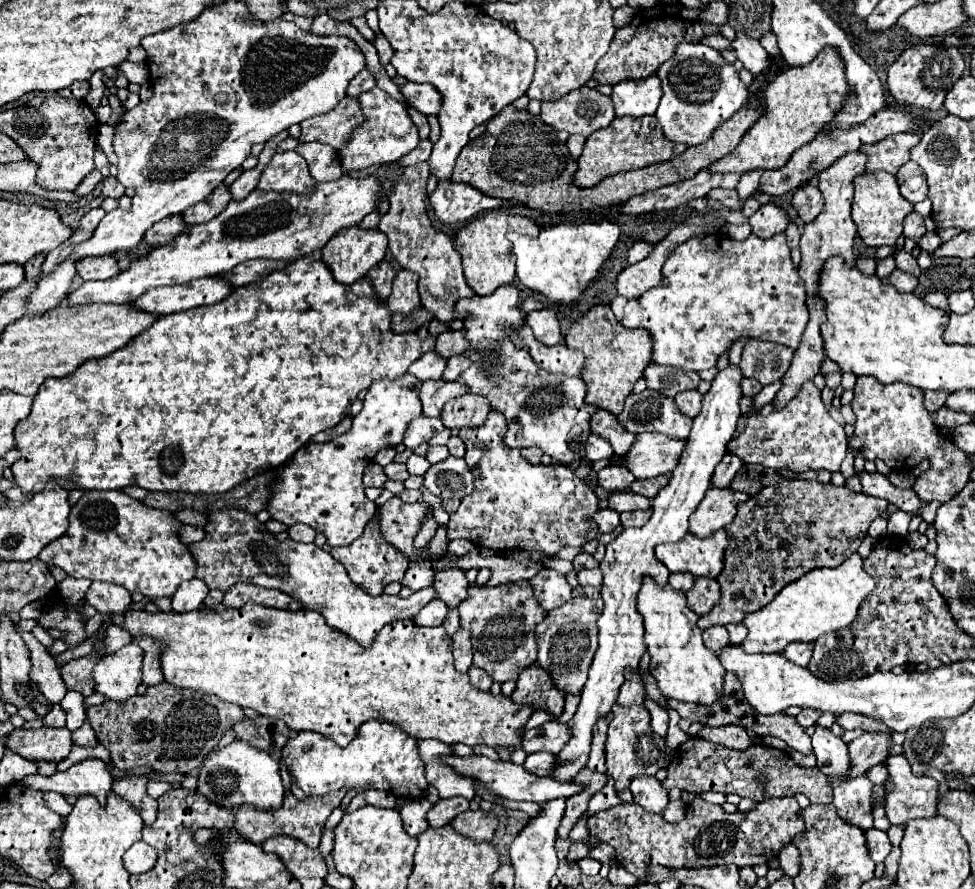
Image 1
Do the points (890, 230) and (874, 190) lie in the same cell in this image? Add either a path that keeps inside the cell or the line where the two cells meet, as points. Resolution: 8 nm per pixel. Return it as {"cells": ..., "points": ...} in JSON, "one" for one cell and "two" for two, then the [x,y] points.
{"cells":"one","points":[[884,208],[872,201]]}

